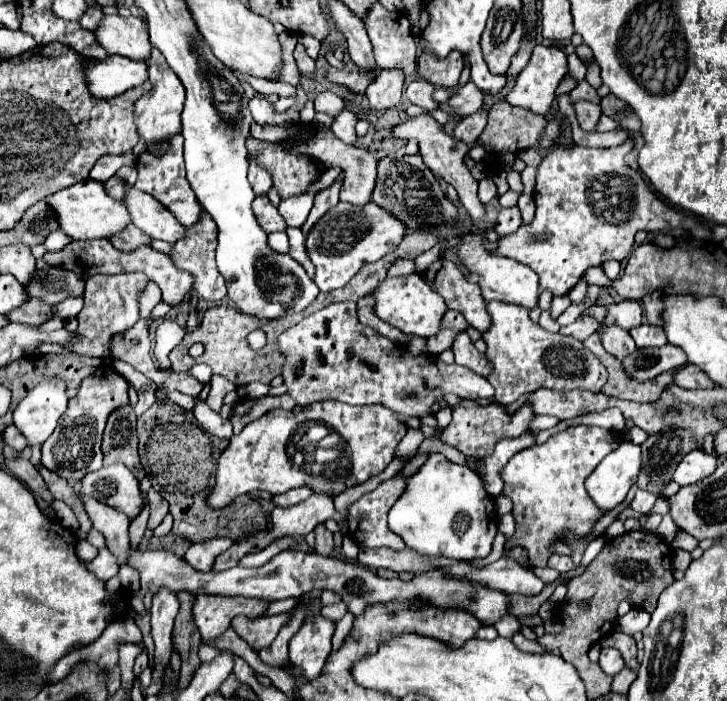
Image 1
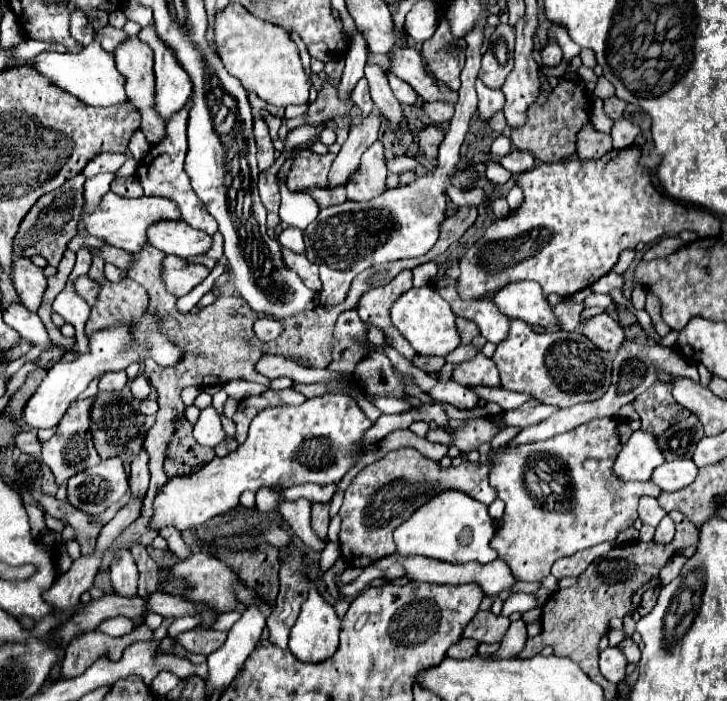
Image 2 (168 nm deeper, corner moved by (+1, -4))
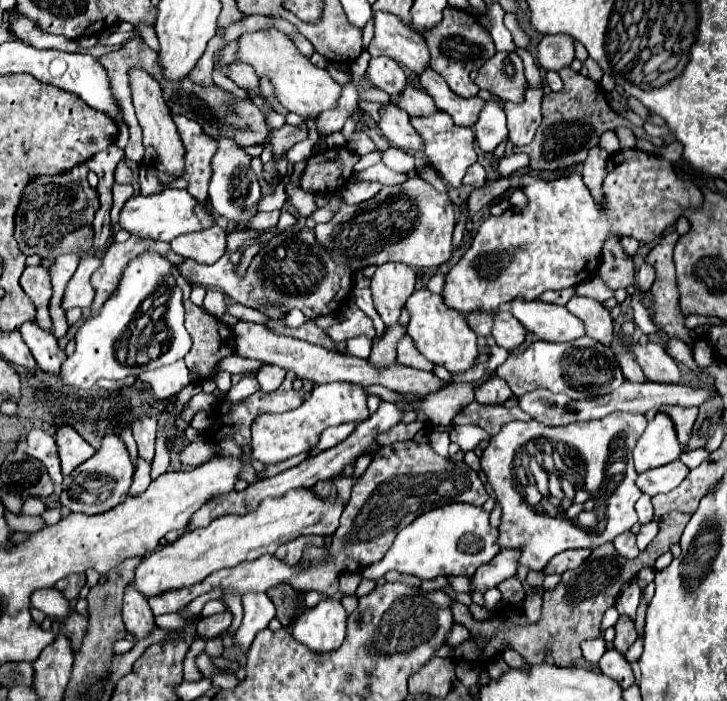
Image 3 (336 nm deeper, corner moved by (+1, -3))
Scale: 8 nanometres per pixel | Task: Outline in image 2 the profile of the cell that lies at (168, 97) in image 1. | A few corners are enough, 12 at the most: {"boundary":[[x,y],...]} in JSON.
{"boundary":[[154,27],[138,33],[154,51],[154,111],[168,121],[184,109],[192,83]]}

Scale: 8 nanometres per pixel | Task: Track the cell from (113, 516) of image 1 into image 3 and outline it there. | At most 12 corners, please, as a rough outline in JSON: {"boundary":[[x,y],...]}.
{"boundary":[[134,590],[124,592],[122,618],[134,638],[148,638],[154,614],[148,600]]}

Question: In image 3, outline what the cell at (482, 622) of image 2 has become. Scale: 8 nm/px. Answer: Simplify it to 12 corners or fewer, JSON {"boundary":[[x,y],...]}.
{"boundary":[[454,624],[448,636],[448,646],[458,646],[468,640],[468,630]]}

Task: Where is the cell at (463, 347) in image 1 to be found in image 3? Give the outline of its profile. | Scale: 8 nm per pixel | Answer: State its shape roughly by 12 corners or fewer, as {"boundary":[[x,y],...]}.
{"boundary":[[498,376],[476,390],[476,402],[500,406],[512,390]]}

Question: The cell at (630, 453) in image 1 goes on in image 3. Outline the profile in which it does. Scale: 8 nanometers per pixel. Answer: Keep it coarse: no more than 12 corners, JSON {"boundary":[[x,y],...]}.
{"boundary":[[658,412],[634,448],[636,472],[682,454],[668,414]]}

